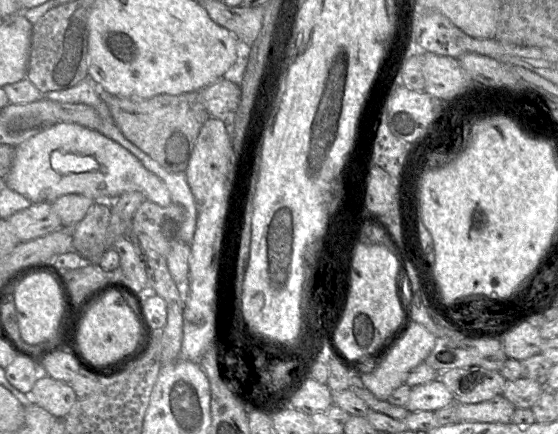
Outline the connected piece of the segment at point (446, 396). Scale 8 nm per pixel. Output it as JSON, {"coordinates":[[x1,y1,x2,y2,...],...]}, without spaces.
{"coordinates":[[437,378,412,388,405,406,409,412,436,411,454,403,454,397,445,384]]}

